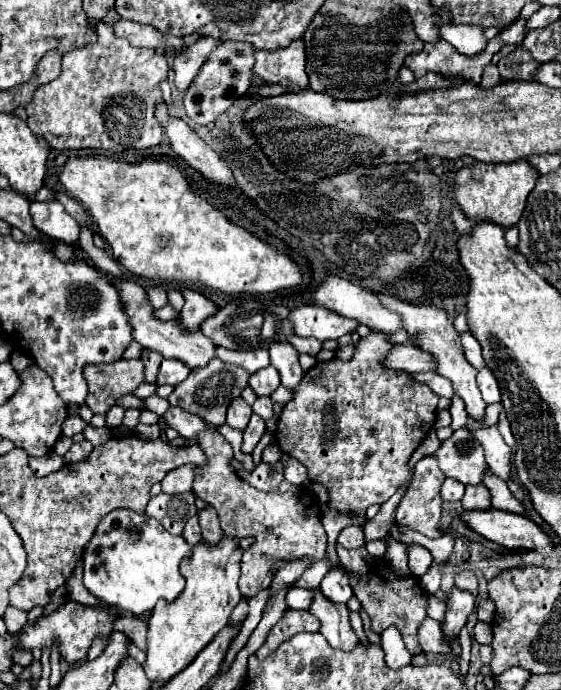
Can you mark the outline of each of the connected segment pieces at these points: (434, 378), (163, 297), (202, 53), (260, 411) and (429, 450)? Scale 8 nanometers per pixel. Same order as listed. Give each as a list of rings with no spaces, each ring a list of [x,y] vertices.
[[[417,373],[413,375],[415,381],[421,381],[421,383],[427,383],[439,397],[453,397],[453,387],[451,387],[451,381],[447,381],[443,375],[439,373]]]
[[[159,287],[147,289],[147,297],[149,297],[149,301],[151,301],[151,305],[153,305],[155,309],[161,309],[161,307],[169,305],[169,301],[167,301],[167,293],[165,293],[163,289],[159,289]]]
[[[201,37],[195,45],[185,47],[181,51],[181,55],[175,57],[175,63],[173,63],[173,69],[175,69],[175,85],[179,89],[187,89],[191,85],[195,73],[205,63],[205,59],[217,47],[219,47],[219,41],[217,39],[211,39],[211,37]]]
[[[257,397],[257,401],[253,403],[253,411],[255,411],[259,417],[263,417],[265,421],[277,417],[275,411],[273,411],[273,403],[271,403],[269,397]]]
[[[431,428],[427,435],[425,435],[425,439],[423,439],[421,445],[419,445],[419,447],[415,450],[415,453],[413,453],[413,455],[411,456],[409,466],[413,469],[419,459],[424,457],[425,455],[435,453],[440,445],[441,442],[436,436],[436,429]]]

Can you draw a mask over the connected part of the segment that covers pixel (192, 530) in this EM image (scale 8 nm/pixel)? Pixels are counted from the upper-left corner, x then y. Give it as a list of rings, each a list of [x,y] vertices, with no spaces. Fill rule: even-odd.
[[[191,517],[183,529],[183,539],[193,547],[201,539],[201,529],[199,529],[199,519]]]

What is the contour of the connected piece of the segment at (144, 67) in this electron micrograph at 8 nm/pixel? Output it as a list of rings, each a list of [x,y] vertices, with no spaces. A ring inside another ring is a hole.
[[[107,23],[97,25],[99,41],[95,45],[87,45],[87,49],[73,49],[71,53],[63,55],[63,71],[61,75],[35,89],[33,101],[25,107],[27,109],[27,125],[35,135],[41,135],[53,149],[109,149],[115,153],[127,149],[147,149],[159,145],[163,139],[163,129],[155,121],[155,101],[161,101],[159,81],[167,77],[169,65],[165,55],[157,53],[155,49],[143,49],[129,45],[127,39],[119,39],[113,35],[113,29]]]

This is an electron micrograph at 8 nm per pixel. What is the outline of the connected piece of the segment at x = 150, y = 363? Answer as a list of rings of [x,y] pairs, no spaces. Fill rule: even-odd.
[[[145,349],[143,355],[141,355],[141,361],[145,363],[145,381],[149,383],[155,383],[155,377],[157,377],[157,369],[159,369],[159,361],[161,361],[161,353],[155,353],[155,351],[149,351]]]

